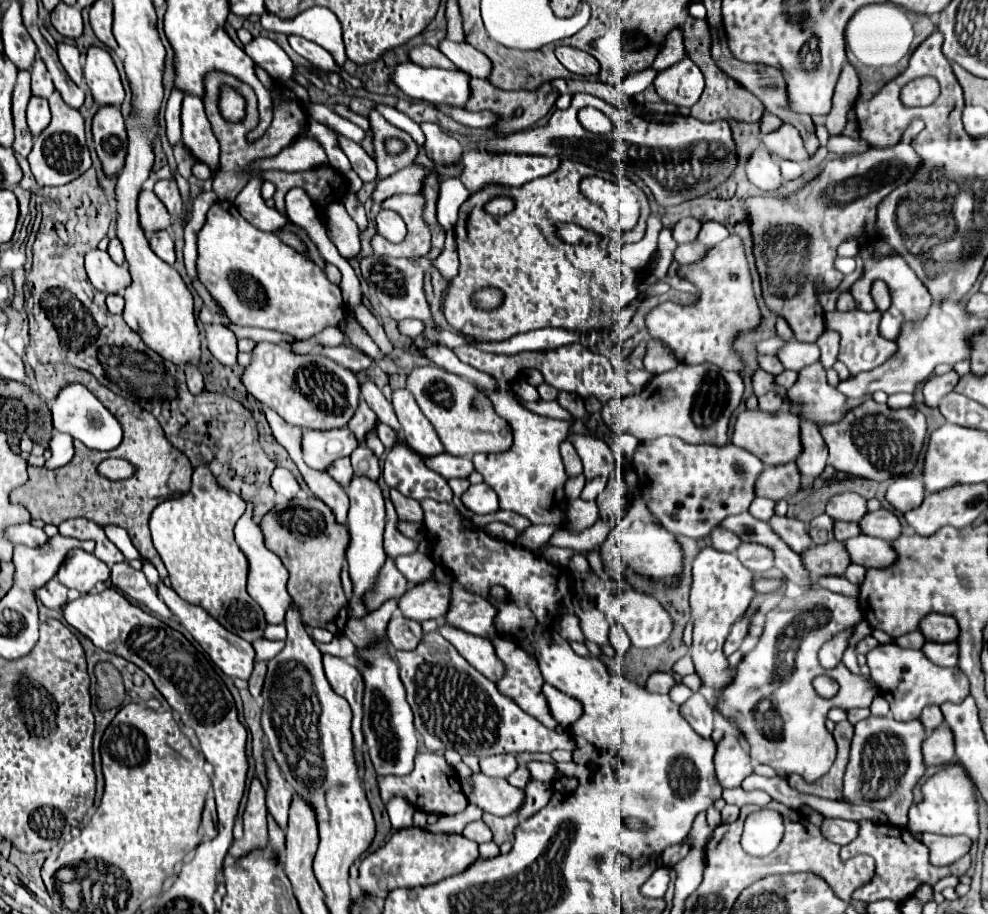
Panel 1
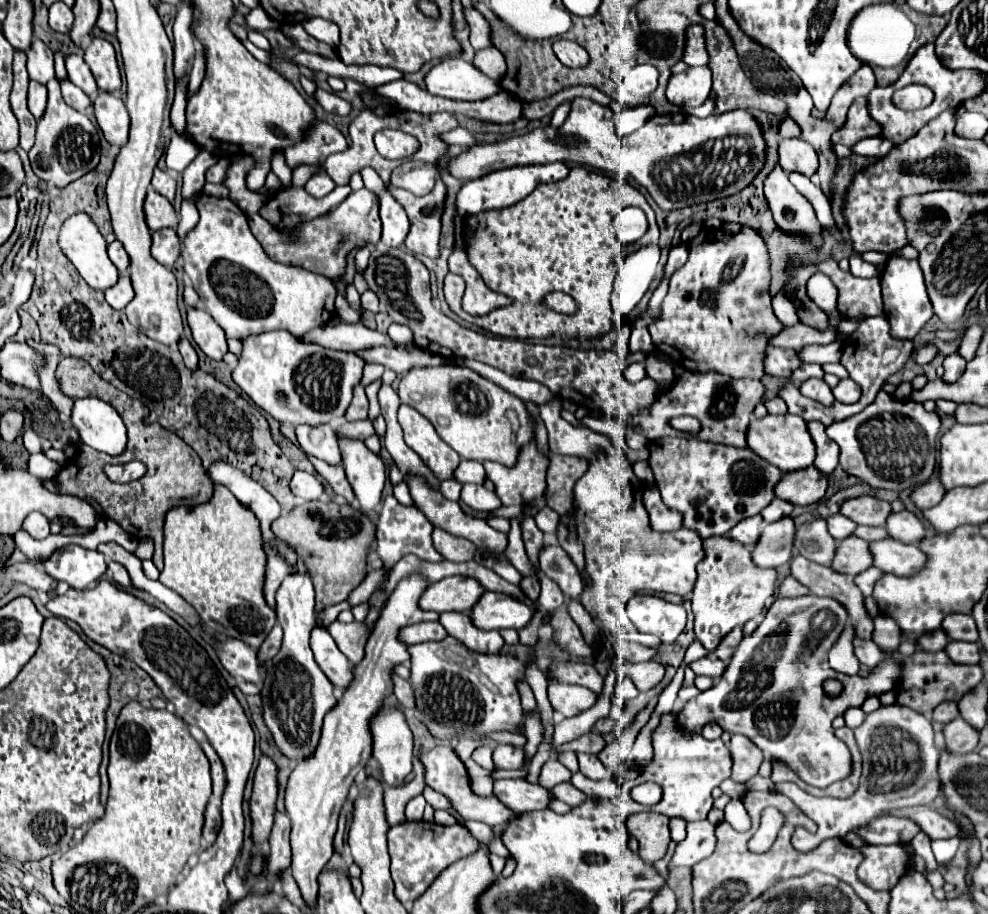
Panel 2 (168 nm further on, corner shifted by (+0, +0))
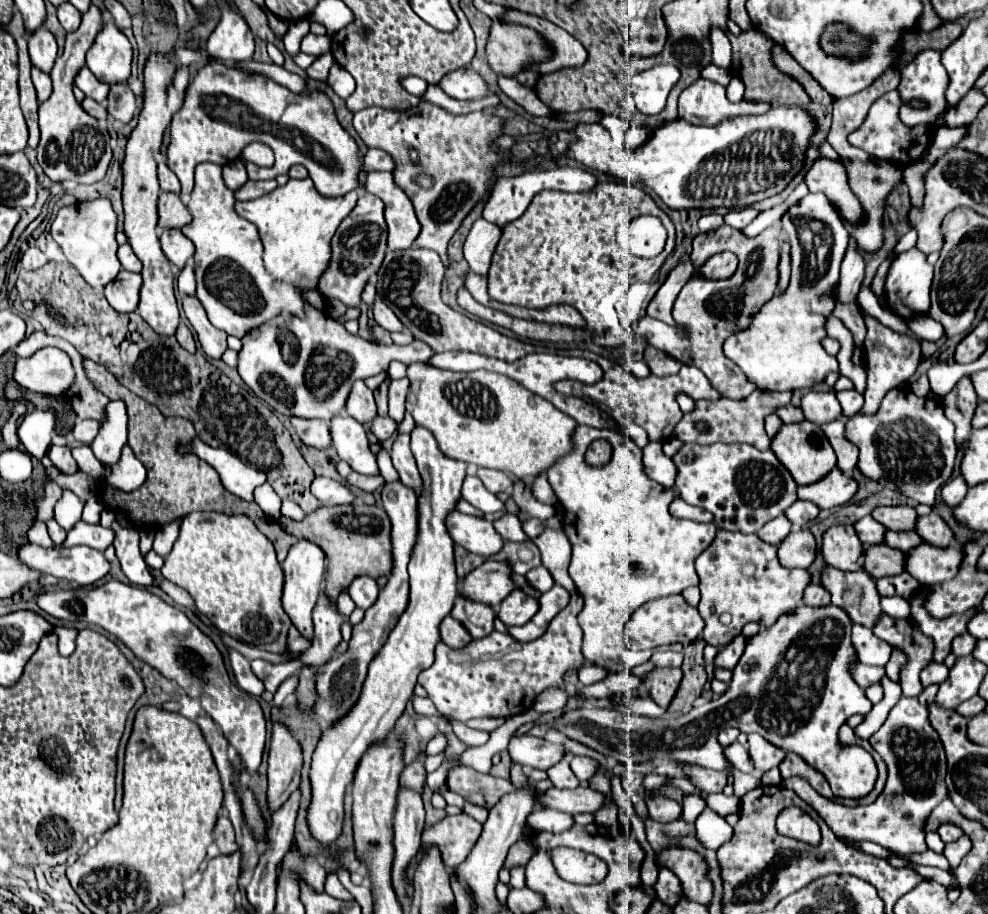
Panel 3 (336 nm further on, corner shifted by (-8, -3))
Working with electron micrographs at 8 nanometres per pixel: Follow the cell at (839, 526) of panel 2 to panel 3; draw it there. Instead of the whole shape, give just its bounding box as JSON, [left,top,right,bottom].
[854,517,884,547]

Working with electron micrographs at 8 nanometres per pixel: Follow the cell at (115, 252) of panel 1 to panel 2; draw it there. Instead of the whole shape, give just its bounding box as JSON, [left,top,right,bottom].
[108,240,130,272]

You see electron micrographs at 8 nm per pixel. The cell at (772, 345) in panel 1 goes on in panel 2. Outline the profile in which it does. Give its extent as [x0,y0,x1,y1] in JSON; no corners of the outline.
[772,322,836,350]

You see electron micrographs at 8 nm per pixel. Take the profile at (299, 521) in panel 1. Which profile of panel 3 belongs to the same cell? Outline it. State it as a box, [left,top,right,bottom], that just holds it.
[280,503,392,603]

